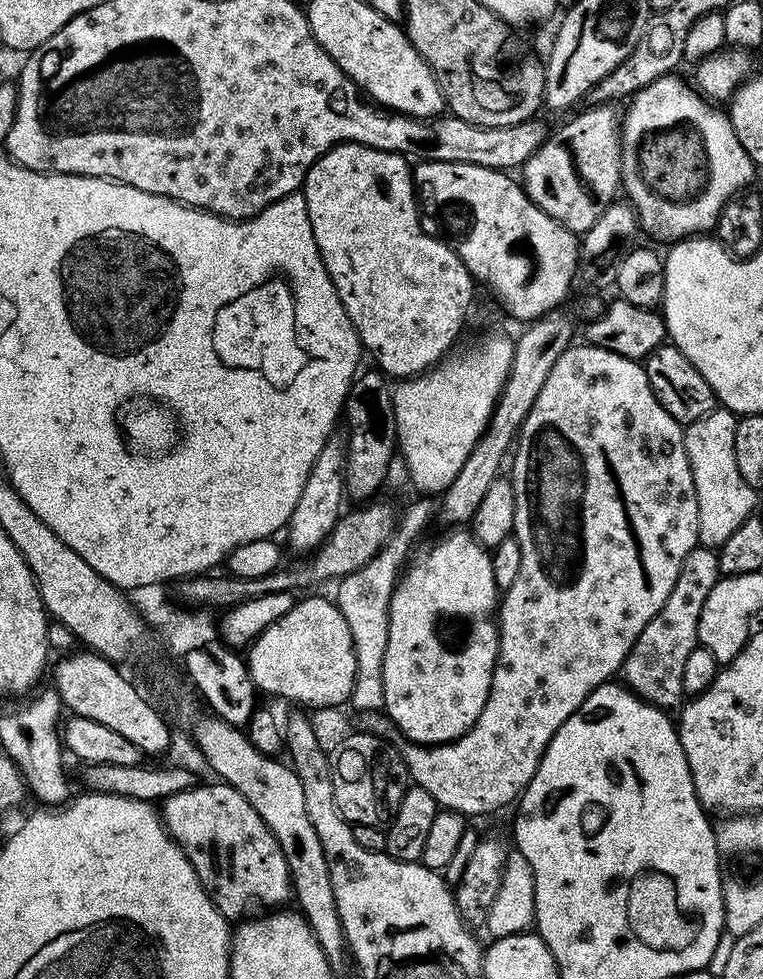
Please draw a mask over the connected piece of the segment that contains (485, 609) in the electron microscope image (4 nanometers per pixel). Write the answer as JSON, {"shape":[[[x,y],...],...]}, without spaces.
{"shape":[[[452,530],[449,536],[444,536],[429,552],[424,552],[416,561],[403,569],[402,575],[396,581],[389,604],[389,641],[386,643],[385,660],[382,662],[382,685],[385,691],[383,711],[389,720],[396,725],[397,733],[405,740],[414,744],[445,744],[456,740],[466,730],[478,722],[478,714],[482,714],[482,706],[486,706],[486,698],[490,694],[490,682],[494,674],[494,666],[498,658],[500,645],[500,630],[498,627],[498,589],[494,582],[494,566],[489,549],[483,548],[468,530]]]}

